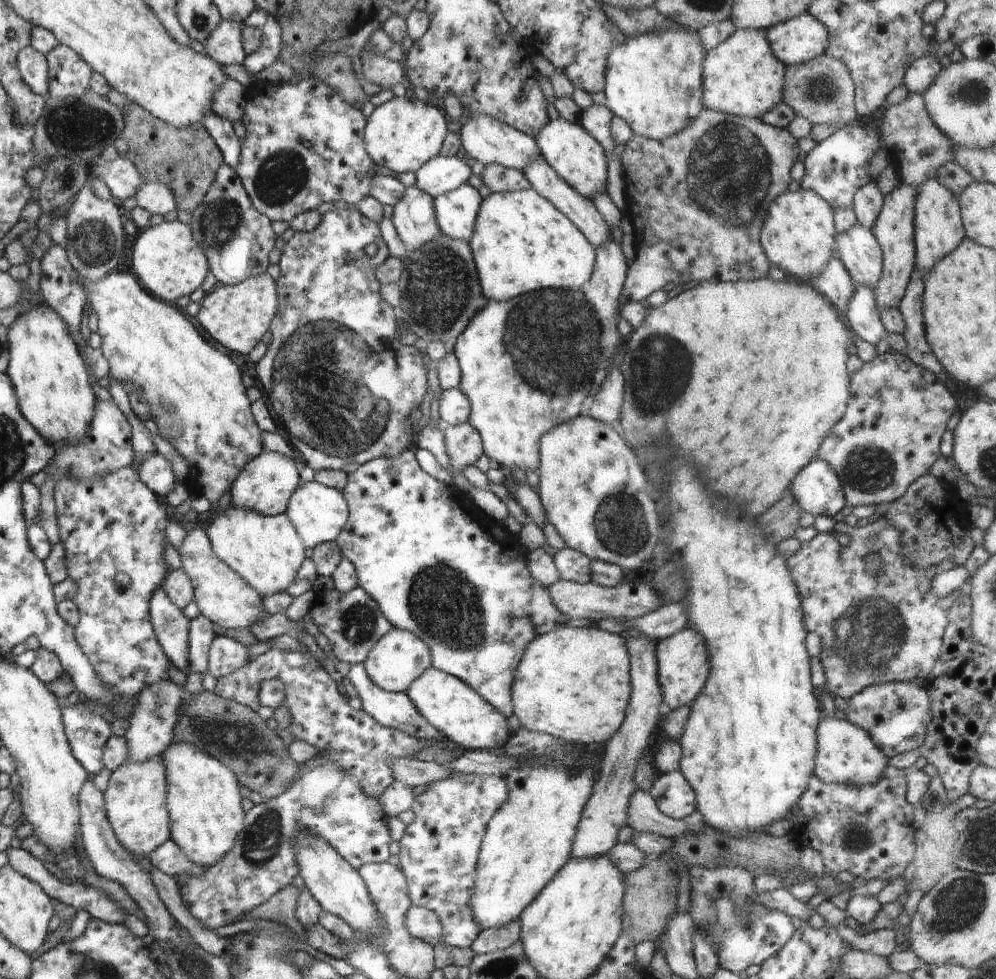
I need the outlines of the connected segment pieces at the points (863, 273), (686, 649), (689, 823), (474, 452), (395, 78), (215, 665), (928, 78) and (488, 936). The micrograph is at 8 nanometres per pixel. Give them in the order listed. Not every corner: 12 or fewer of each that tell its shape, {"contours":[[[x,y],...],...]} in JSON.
{"contours":[[[856,222],[834,238],[855,286],[876,288],[882,252],[873,230]],[[688,626],[656,642],[662,704],[690,705],[710,670],[704,638]],[[650,792],[632,794],[626,824],[635,832],[677,839],[702,832],[697,811],[686,819],[660,812]],[[469,422],[444,425],[450,470],[463,474],[484,455]],[[361,56],[368,82],[390,90],[406,83],[404,63]],[[215,636],[208,673],[216,679],[240,670],[248,650],[228,636]],[[933,53],[910,62],[903,86],[924,95],[941,70]],[[512,920],[482,929],[471,950],[475,955],[510,948],[520,939]]]}

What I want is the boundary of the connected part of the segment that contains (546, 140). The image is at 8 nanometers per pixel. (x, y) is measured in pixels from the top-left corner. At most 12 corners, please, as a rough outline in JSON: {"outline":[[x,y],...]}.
{"outline":[[549,119],[541,156],[584,198],[606,190],[606,152],[584,126]]}

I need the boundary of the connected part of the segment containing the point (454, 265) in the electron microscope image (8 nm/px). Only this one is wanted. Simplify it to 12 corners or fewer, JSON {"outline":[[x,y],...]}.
{"outline":[[469,242],[401,260],[404,334],[450,342],[486,308]]}

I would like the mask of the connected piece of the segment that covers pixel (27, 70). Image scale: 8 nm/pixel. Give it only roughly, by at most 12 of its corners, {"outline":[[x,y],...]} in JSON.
{"outline":[[28,44],[18,52],[25,84],[48,98],[46,58]]}

